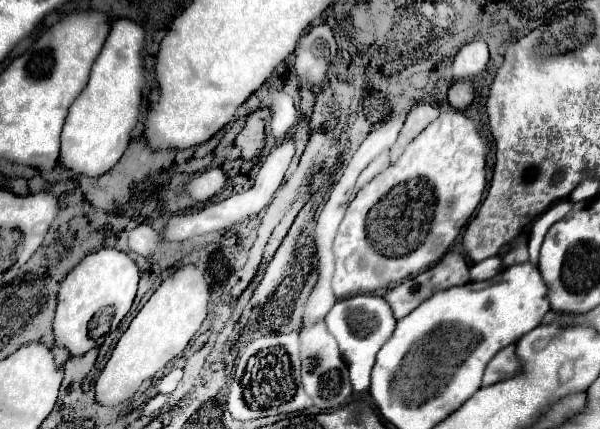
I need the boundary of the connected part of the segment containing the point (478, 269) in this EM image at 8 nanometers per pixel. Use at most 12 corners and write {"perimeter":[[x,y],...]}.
{"perimeter":[[499,256],[470,267],[471,281],[493,278],[503,270]]}

